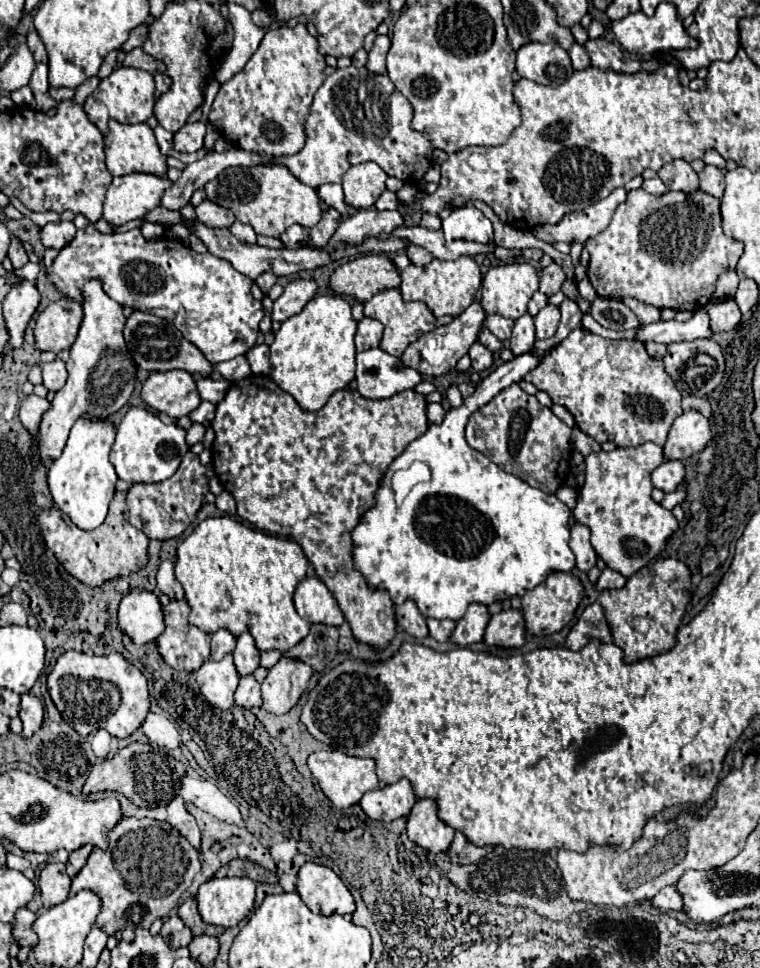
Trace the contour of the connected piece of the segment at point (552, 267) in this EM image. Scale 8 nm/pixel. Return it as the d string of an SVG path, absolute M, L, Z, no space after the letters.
M550 263L548 267L542 269L542 275L540 275L540 293L544 293L544 295L558 293L562 283L564 283L564 279L566 279L566 275L560 269L560 265Z

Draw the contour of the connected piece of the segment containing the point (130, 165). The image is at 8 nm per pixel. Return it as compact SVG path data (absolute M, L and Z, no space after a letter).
M110 119L108 133L104 135L104 149L106 149L106 167L112 175L128 175L128 173L134 173L134 171L166 175L166 169L168 169L166 157L162 159L162 153L158 149L154 133L146 123L122 125L122 123Z

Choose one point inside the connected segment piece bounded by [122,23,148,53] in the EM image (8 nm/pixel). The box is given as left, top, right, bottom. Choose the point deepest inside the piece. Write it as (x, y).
(138, 36)

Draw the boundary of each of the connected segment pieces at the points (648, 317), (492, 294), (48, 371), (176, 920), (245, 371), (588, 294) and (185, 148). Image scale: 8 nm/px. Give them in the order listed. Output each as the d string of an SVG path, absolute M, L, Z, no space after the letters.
M622 297L618 301L624 301L624 305L628 305L642 323L656 323L660 319L660 309L656 309L656 307L644 305L644 303L640 303L640 301L632 299L632 297Z
M522 263L494 265L482 279L482 307L488 315L504 315L518 319L526 313L526 305L538 291L538 271Z
M54 359L50 363L42 365L42 375L44 375L44 387L48 391L58 391L64 387L68 371L66 371L66 363L62 359Z
M170 915L168 919L164 919L164 927L162 927L160 935L174 947L190 945L190 941L192 941L192 931L178 915Z
M238 355L230 361L224 361L224 363L218 363L216 365L216 371L226 379L226 381L240 381L244 377L250 377L252 371L248 369L248 361L244 355Z
M587 277L579 281L577 287L580 295L591 303L596 299L596 297L598 297L596 291L594 290Z
M202 121L186 123L180 131L174 133L174 147L182 153L196 153L202 149L202 141L206 135L206 125Z

